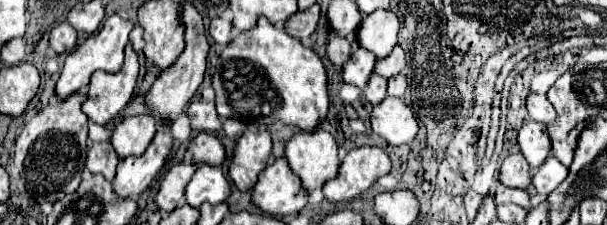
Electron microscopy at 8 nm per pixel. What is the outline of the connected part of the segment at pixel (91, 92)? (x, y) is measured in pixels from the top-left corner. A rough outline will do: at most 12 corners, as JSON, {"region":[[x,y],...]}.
{"region":[[126,45],[118,73],[96,71],[82,111],[106,125],[130,101],[138,55]]}

